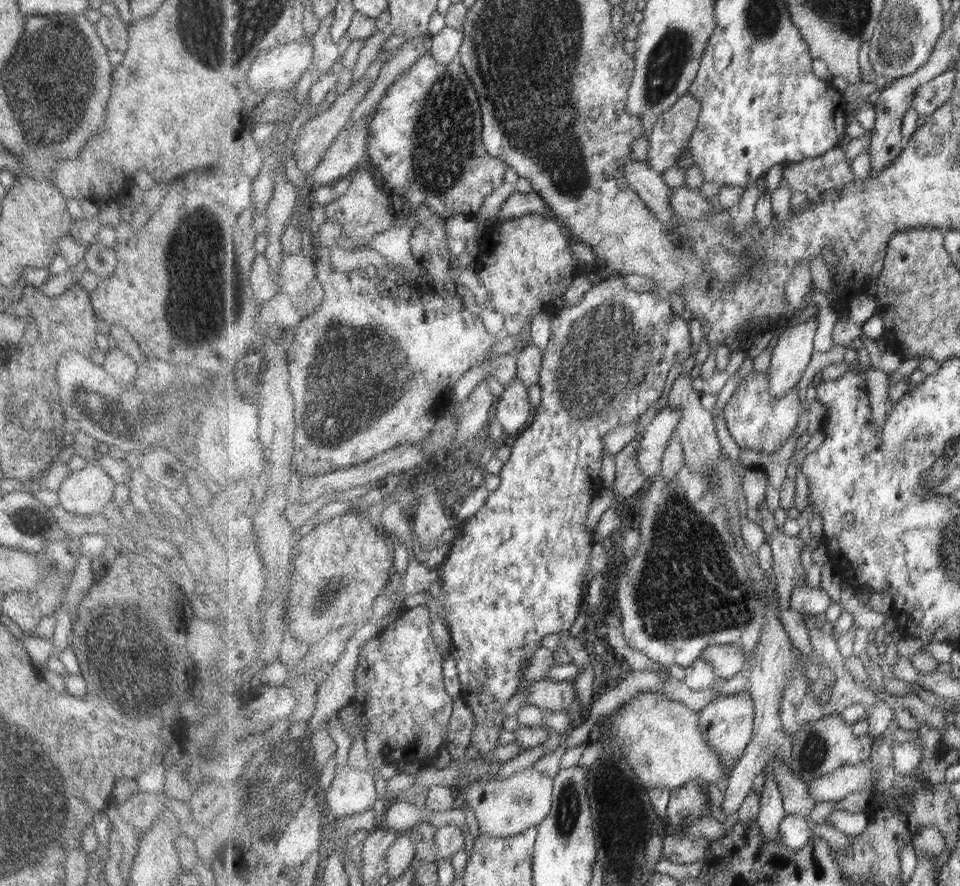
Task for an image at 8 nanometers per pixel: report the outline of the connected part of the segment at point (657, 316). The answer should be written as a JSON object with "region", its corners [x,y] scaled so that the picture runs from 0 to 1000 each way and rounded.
{"region":[[[648,312],[635,313],[635,315],[618,323],[607,334],[603,343],[590,344],[582,352],[577,354],[575,367],[573,368],[574,380],[571,391],[567,394],[567,407],[563,420],[561,436],[564,438],[565,453],[557,462],[552,481],[540,491],[532,505],[532,514],[526,523],[521,535],[521,547],[519,552],[511,554],[505,568],[493,578],[488,578],[485,586],[479,591],[475,600],[473,614],[470,616],[460,638],[456,641],[458,646],[459,681],[468,694],[468,709],[471,731],[468,738],[474,742],[478,755],[478,765],[481,769],[480,788],[485,790],[491,804],[495,819],[491,836],[497,845],[497,853],[511,849],[516,842],[520,842],[520,831],[524,824],[526,807],[520,805],[520,799],[530,792],[545,767],[545,749],[548,745],[555,743],[555,738],[564,731],[566,720],[572,716],[580,716],[586,711],[593,711],[605,688],[608,673],[607,665],[610,657],[610,644],[614,639],[614,631],[617,630],[618,602],[611,596],[611,588],[620,561],[630,552],[627,542],[627,524],[631,514],[629,500],[630,491],[641,485],[648,479],[657,479],[670,471],[670,465],[684,457],[684,453],[691,447],[691,440],[695,436],[697,418],[705,410],[710,410],[720,402],[722,397],[722,384],[720,384],[720,372],[718,362],[713,361],[709,356],[699,352],[699,341],[694,336],[684,334],[678,328],[674,331],[657,327]]]}

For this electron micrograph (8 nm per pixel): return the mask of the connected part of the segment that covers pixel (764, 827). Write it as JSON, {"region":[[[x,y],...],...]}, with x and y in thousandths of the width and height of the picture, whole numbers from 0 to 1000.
{"region":[[[800,874],[792,901],[792,916],[788,924],[798,949],[814,949],[813,931],[820,921],[811,885],[805,874]]]}

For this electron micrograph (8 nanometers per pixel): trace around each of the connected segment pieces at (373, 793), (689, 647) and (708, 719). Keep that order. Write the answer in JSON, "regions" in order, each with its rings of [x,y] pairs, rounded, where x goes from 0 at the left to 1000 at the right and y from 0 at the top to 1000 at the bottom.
{"regions":[[[[358,863],[351,871],[350,877],[345,883],[345,887],[340,892],[340,904],[344,914],[344,922],[353,924],[376,919],[388,914],[393,905],[393,892],[391,892],[391,874],[386,865],[380,868],[368,867],[365,863]]],[[[750,512],[750,521],[744,520],[744,523],[746,524],[746,530],[744,533],[738,533],[738,530],[721,533],[721,528],[717,528],[717,524],[713,523],[708,532],[704,535],[704,538],[698,545],[691,543],[684,536],[671,556],[663,563],[660,578],[657,584],[665,595],[667,608],[659,632],[655,634],[654,631],[644,657],[644,686],[647,688],[648,708],[651,712],[651,720],[655,729],[665,735],[669,742],[676,742],[689,751],[705,749],[710,756],[715,756],[722,748],[725,748],[736,730],[745,728],[772,728],[773,733],[777,734],[777,742],[780,747],[783,736],[792,727],[792,718],[796,713],[797,703],[799,703],[798,682],[796,682],[796,677],[792,676],[792,668],[789,666],[788,655],[783,653],[783,647],[778,641],[779,637],[775,631],[775,625],[772,624],[772,619],[768,615],[766,595],[764,595],[766,591],[760,589],[761,584],[766,586],[769,581],[768,563],[766,563],[768,544],[770,544],[768,534],[766,534],[768,533],[766,530],[768,524],[766,524],[766,520],[754,516],[753,512]]],[[[778,779],[764,784],[748,784],[732,801],[729,802],[729,821],[734,835],[743,844],[743,849],[751,856],[757,867],[765,867],[766,862],[775,853],[775,848],[783,839],[785,816],[788,815],[788,799],[783,782]]]]}

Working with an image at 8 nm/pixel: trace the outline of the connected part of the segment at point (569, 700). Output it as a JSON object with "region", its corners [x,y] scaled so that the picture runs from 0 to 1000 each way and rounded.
{"region":[[[565,765],[555,769],[547,782],[548,792],[560,797],[568,805],[591,800],[600,792],[601,783],[596,769],[577,769]]]}

